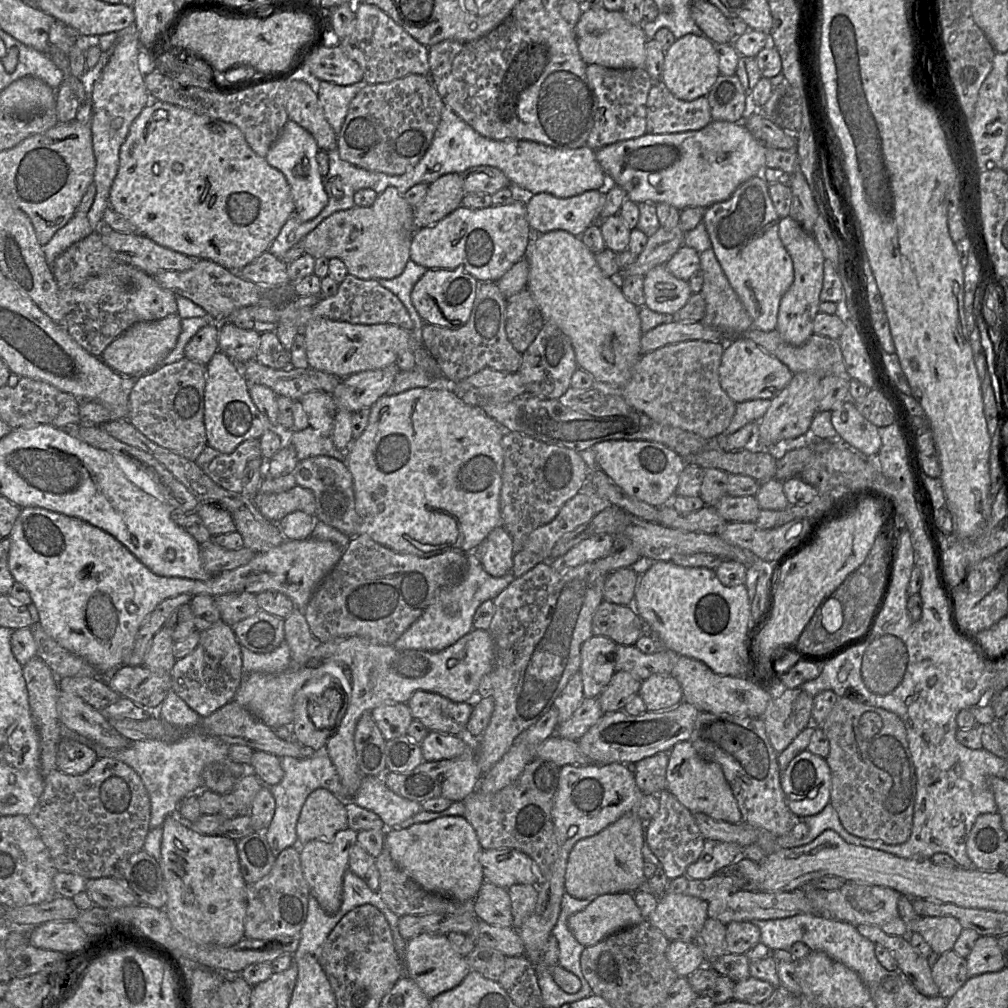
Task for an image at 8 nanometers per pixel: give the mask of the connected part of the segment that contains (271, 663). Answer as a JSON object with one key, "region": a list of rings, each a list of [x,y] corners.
{"region":[[[285,640],[269,653],[255,653],[240,647],[244,675],[252,672],[276,674],[291,667],[290,648]]]}

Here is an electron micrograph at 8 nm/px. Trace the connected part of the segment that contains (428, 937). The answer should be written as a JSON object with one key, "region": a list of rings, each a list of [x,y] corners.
{"region":[[[422,932],[406,942],[404,974],[413,979],[429,999],[458,986],[469,971],[465,957],[452,948],[447,935]]]}

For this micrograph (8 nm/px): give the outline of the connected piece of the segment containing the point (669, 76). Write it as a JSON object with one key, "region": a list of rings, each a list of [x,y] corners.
{"region":[[[686,34],[677,39],[665,52],[662,82],[678,99],[693,101],[707,96],[719,73],[719,58],[714,43],[707,37]]]}

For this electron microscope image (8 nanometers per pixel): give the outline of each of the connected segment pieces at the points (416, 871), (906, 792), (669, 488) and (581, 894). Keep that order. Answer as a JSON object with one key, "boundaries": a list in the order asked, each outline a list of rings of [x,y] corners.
{"boundaries":[[[[445,816],[385,832],[385,847],[396,865],[423,889],[458,902],[475,899],[485,882],[475,830],[463,816]]],[[[839,697],[820,727],[830,744],[830,752],[826,758],[827,764],[831,770],[831,794],[829,803],[836,810],[845,830],[854,836],[864,839],[881,840],[882,842],[890,845],[905,843],[909,839],[912,832],[914,805],[917,794],[917,775],[909,749],[907,731],[903,721],[896,714],[890,711],[859,703],[847,697]]],[[[611,440],[590,447],[593,463],[625,493],[655,507],[670,504],[676,496],[686,461],[669,447],[647,440]]],[[[627,813],[600,833],[578,841],[572,848],[565,872],[565,891],[583,900],[604,894],[635,893],[647,878],[643,872],[642,820]]]]}

